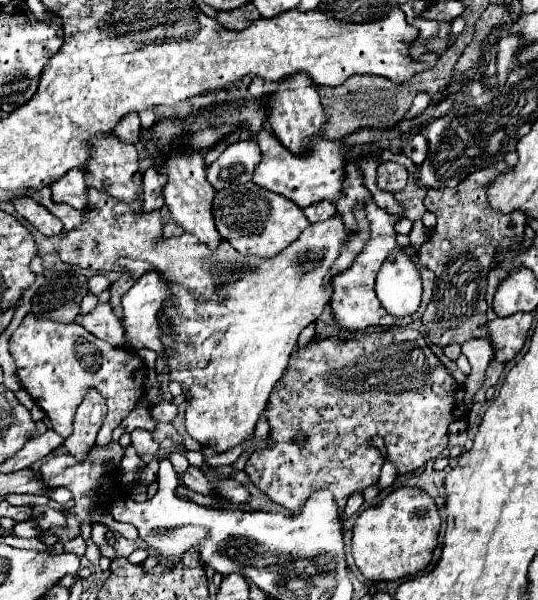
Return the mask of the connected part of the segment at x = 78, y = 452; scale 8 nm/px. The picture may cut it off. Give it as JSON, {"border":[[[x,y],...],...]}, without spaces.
{"border":[[[88,391],[88,395],[80,403],[74,417],[74,433],[64,441],[64,447],[72,457],[84,459],[84,455],[92,451],[92,447],[96,445],[96,435],[102,427],[104,415],[106,415],[104,397],[100,397],[98,391]]]}

